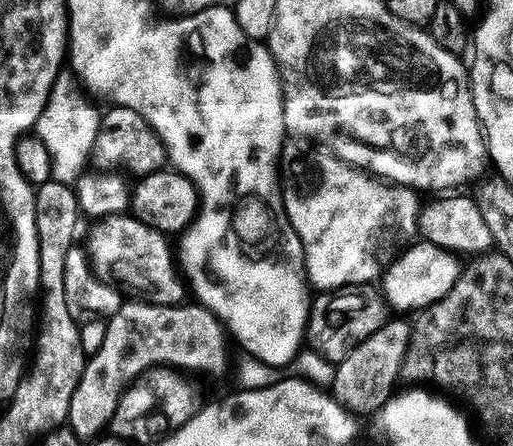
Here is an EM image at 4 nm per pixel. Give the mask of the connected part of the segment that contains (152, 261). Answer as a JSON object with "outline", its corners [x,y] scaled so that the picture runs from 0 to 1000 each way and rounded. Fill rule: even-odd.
{"outline":[[[257,480],[201,484],[177,502],[183,504],[175,511],[175,531],[164,545],[164,563],[175,599],[197,628],[240,648],[277,655],[275,670],[296,682],[345,686],[357,679],[359,632],[335,585],[335,565],[324,552],[326,531],[318,522],[290,511]]]}

